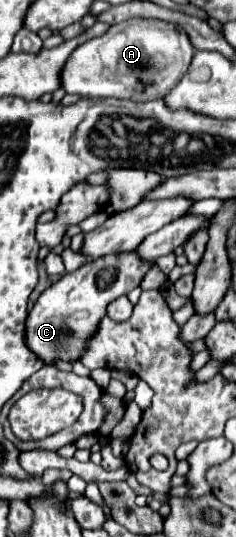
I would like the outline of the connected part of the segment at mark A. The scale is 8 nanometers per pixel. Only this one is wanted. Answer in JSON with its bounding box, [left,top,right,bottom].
[61,18,193,102]

